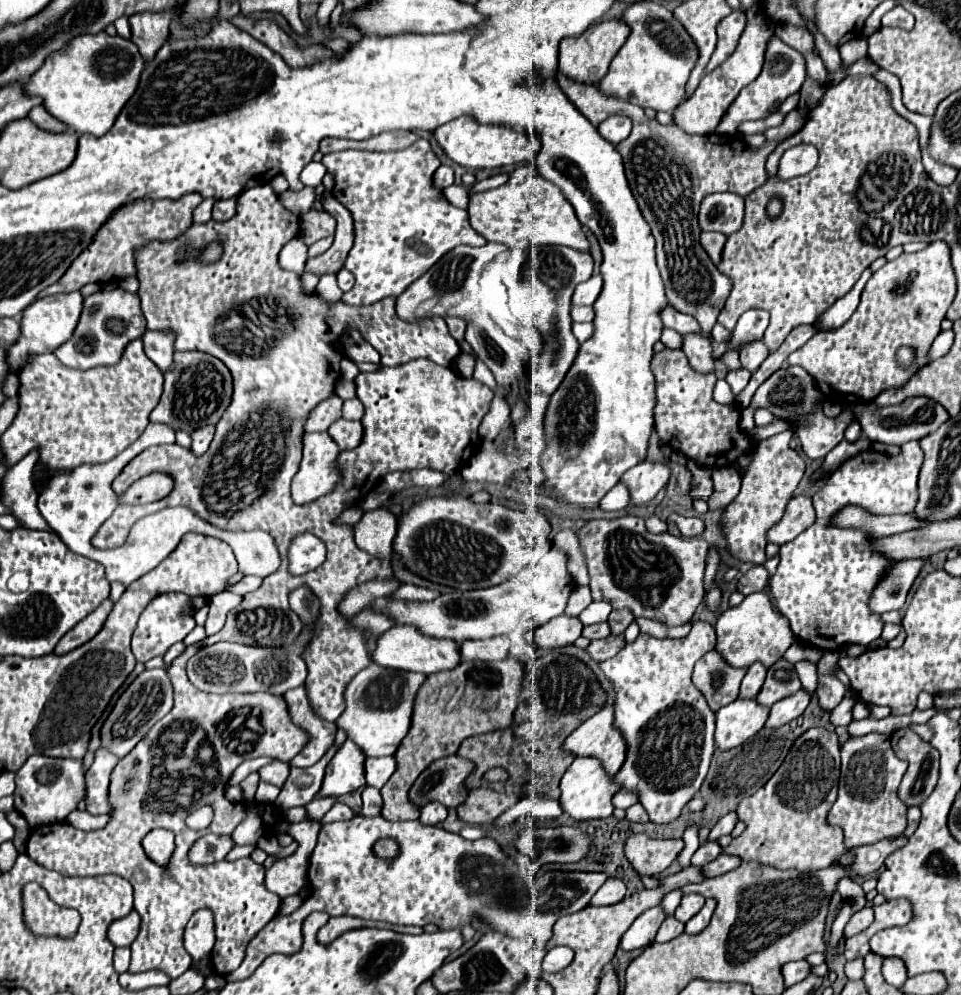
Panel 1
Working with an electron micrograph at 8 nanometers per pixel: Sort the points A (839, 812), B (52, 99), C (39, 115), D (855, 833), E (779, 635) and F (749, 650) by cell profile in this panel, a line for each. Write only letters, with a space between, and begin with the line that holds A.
A D
B
C
E F

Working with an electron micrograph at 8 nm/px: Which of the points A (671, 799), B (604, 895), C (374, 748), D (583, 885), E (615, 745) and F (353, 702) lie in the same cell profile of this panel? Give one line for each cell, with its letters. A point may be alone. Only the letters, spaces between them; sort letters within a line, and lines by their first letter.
A
B
C F
D
E

